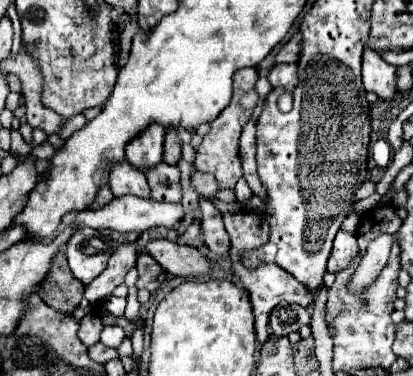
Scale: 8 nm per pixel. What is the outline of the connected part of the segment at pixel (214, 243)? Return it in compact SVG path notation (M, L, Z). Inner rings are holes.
M200 198L200 210L202 210L202 218L200 218L200 222L202 222L202 234L204 234L204 242L206 242L208 250L214 256L228 254L228 250L230 250L230 236L224 230L222 214L206 198Z

